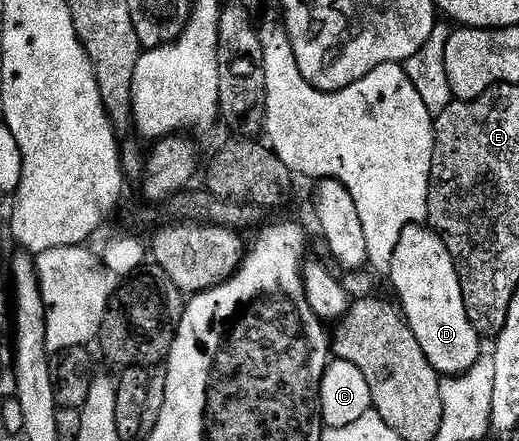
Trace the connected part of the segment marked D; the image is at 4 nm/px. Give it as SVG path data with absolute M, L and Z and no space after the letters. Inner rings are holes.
M423 223L407 225L393 251L389 270L391 285L399 296L403 318L417 337L425 359L440 375L458 377L480 358L481 334L469 323L461 295L461 283L453 259L434 229Z

